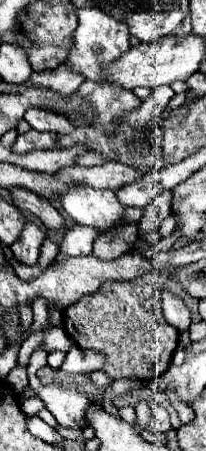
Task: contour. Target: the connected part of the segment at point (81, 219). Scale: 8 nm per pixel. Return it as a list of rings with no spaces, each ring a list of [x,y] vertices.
[[[71,184],[61,190],[61,206],[77,224],[99,230],[107,230],[121,222],[125,212],[113,190],[81,184]]]

